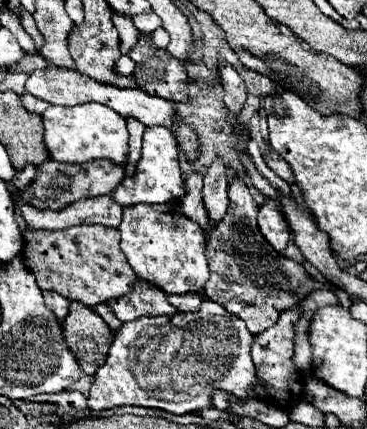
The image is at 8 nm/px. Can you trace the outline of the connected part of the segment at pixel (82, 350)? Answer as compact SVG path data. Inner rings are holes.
M73 301L69 305L69 315L63 321L63 335L65 335L65 343L67 343L69 351L75 355L77 363L81 365L81 369L87 375L93 375L103 365L109 345L113 341L113 333L107 329L107 323L95 311L91 311L85 305L79 305L77 301Z

